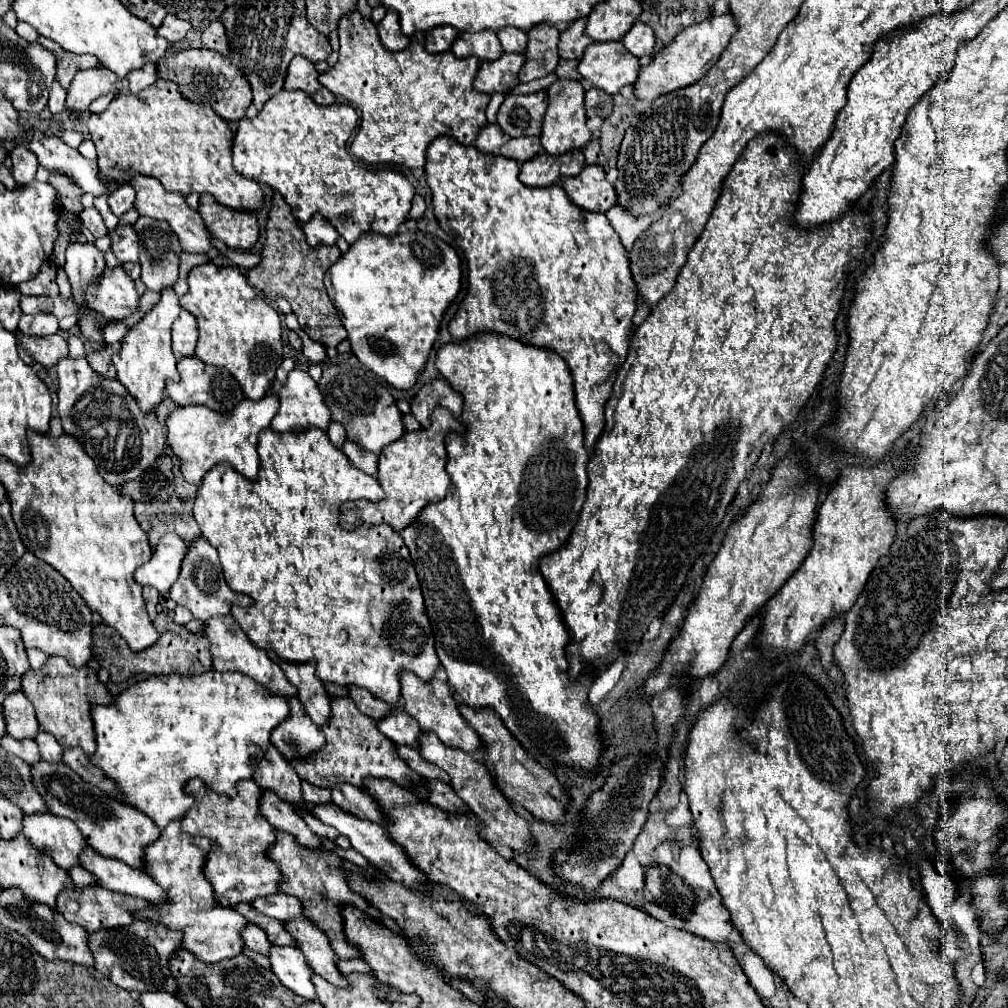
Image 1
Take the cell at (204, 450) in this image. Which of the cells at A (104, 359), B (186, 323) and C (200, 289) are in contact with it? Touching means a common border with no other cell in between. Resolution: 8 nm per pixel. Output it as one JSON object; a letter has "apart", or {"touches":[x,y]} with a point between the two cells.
{"A":"apart","B":"apart","C":{"touches":[258,399]}}

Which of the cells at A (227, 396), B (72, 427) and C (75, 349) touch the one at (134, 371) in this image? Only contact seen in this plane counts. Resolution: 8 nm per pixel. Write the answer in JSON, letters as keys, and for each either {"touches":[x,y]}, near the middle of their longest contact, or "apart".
{"A":{"touches":[172,379]},"B":{"touches":[133,397]},"C":"apart"}

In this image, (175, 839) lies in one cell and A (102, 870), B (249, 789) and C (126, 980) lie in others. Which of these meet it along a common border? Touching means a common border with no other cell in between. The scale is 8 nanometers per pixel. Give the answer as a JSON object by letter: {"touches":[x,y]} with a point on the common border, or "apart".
{"A":{"touches":[156,884]},"B":{"touches":[204,862]},"C":{"touches":[164,926]}}

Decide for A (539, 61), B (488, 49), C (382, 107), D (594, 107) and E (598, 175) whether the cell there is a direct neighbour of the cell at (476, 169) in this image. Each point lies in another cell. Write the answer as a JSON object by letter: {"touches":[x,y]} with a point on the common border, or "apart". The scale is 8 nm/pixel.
{"A":"apart","B":"apart","C":{"touches":[443,135]},"D":"apart","E":{"touches":[574,203]}}

